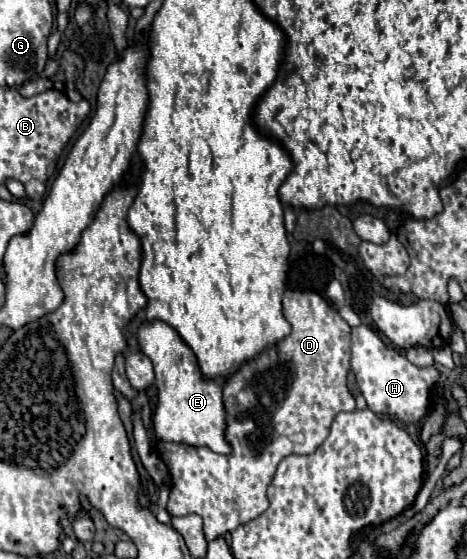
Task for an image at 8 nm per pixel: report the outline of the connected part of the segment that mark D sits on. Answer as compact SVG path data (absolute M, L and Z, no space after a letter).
M285 290L283 294L283 314L287 318L287 322L291 324L291 334L285 336L283 340L279 340L277 344L271 344L267 346L259 356L255 356L253 360L247 360L241 364L241 368L237 372L233 372L229 378L225 378L223 382L223 406L225 406L225 414L227 414L227 424L225 424L225 440L231 444L233 452L231 456L229 454L215 454L211 452L211 448L207 446L189 446L189 444L175 444L175 442L157 442L157 452L159 452L159 458L165 462L167 466L167 472L169 472L169 478L171 478L171 486L169 486L169 502L167 502L167 510L171 516L187 516L187 514L199 514L203 518L203 530L205 530L205 538L211 542L211 540L217 540L219 536L225 536L229 532L233 532L237 526L241 524L247 524L249 520L257 518L261 512L265 512L269 508L269 500L267 500L267 486L271 484L273 476L275 476L275 470L277 470L277 464L285 458L285 456L291 456L291 454L311 454L315 452L315 448L319 448L319 444L323 444L323 440L329 436L329 428L331 428L331 422L333 418L339 414L339 412L353 412L355 410L355 398L351 396L349 388L347 388L347 374L349 374L349 368L351 368L351 328L349 324L339 316L339 312L327 304L327 300L317 294L317 292L311 292L311 290Z

